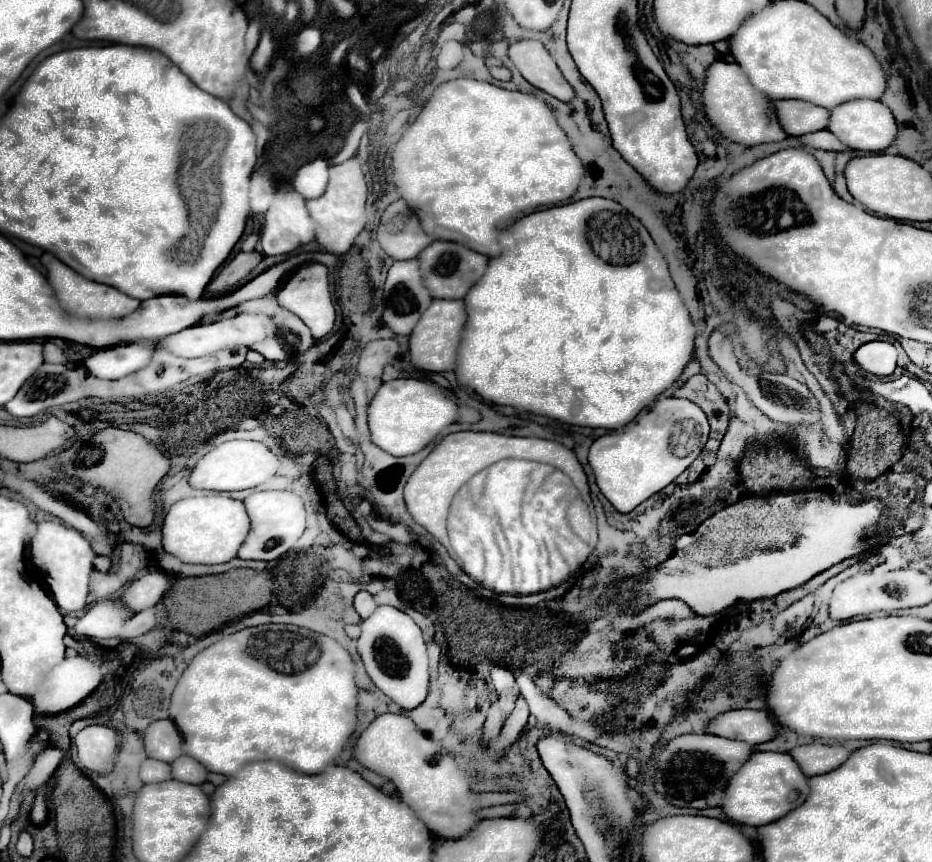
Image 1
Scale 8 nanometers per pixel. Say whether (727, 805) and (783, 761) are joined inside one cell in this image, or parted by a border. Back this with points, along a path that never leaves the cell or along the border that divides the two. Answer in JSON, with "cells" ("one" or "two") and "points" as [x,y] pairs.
{"cells":"one","points":[[734,785]]}

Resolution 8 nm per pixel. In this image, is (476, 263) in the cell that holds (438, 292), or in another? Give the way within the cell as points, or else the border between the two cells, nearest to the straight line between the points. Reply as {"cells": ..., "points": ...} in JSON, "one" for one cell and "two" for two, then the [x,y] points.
{"cells":"one","points":[[457,275]]}

